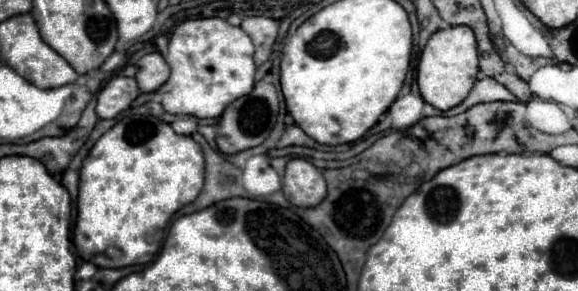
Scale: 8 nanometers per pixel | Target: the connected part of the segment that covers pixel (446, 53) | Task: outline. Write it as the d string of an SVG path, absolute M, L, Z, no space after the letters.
M449 27L449 29L441 29L437 33L431 35L431 39L427 41L423 53L421 53L421 61L417 67L417 85L421 91L421 97L441 109L447 111L455 105L459 105L471 91L471 87L477 81L479 73L479 57L477 57L477 41L475 41L475 33L465 27Z

